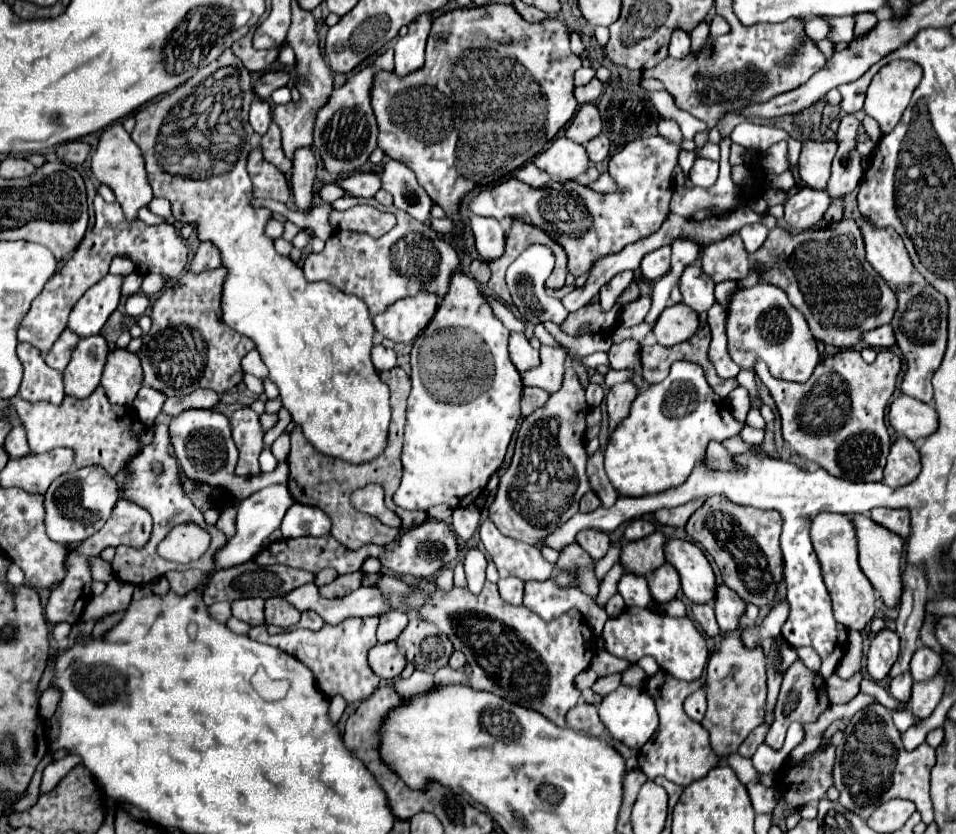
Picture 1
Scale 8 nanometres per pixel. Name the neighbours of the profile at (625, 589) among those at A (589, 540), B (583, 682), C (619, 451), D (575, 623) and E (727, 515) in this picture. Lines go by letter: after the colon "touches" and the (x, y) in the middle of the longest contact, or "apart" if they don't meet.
A: apart
B: apart
C: apart
D: apart
E: apart

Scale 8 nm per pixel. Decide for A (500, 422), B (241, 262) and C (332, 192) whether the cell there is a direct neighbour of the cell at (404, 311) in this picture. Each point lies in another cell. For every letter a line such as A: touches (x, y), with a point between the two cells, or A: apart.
A: touches (429, 322)
B: touches (374, 326)
C: apart

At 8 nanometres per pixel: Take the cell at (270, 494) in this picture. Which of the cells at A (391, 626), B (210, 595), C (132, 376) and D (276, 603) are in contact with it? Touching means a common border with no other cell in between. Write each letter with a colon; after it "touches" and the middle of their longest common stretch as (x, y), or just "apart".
A: apart
B: touches (235, 564)
C: apart
D: apart

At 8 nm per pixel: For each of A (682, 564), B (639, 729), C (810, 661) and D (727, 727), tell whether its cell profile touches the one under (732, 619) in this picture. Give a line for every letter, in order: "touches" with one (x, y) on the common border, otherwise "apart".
A: touches (714, 593)
B: apart
C: apart
D: touches (731, 631)

